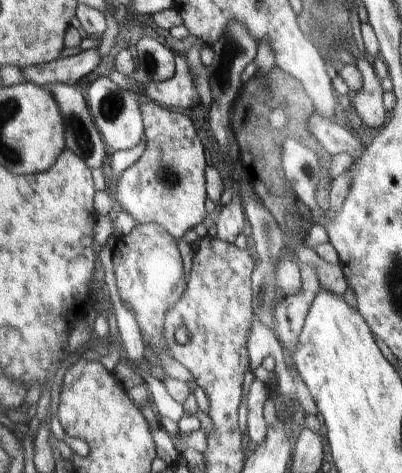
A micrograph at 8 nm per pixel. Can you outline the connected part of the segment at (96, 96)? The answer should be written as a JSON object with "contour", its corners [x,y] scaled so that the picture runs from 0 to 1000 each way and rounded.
{"contour":[[[269,161],[239,167],[216,190],[216,220],[256,300],[271,321],[341,309],[358,288],[358,258],[348,220],[318,190],[291,180]]]}

